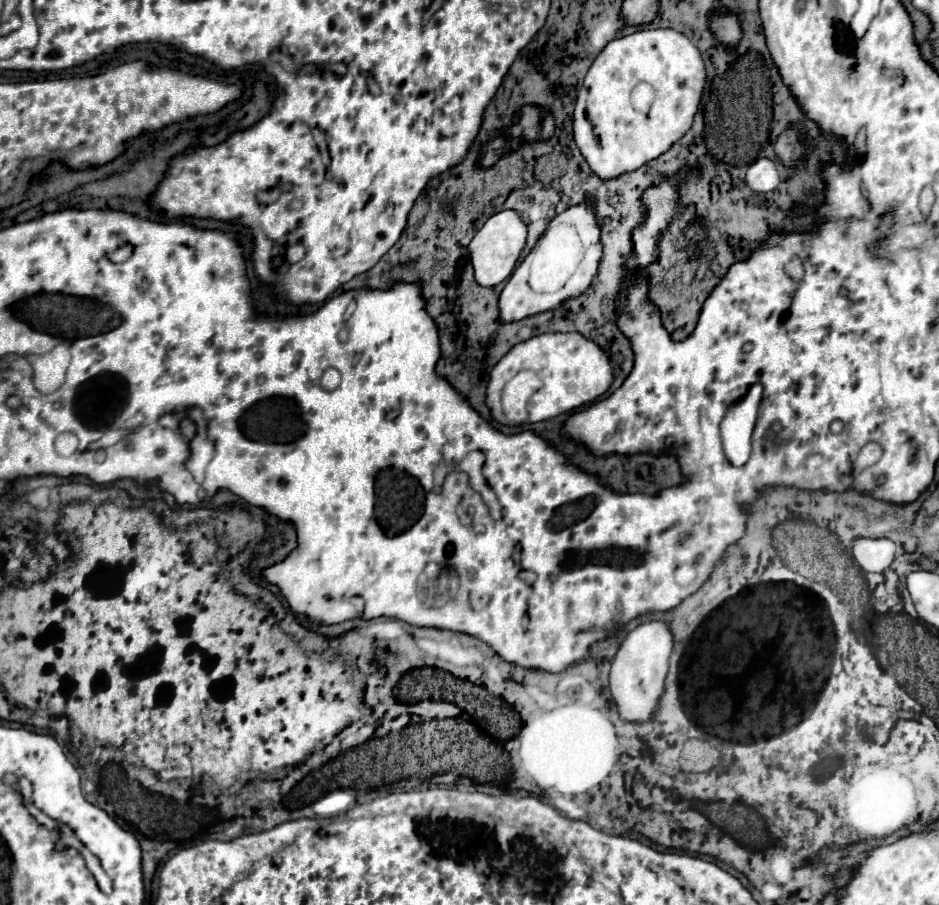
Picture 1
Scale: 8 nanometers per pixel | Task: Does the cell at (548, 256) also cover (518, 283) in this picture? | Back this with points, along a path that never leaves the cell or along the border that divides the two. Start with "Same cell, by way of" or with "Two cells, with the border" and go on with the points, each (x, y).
Same cell, by way of (527, 264)

